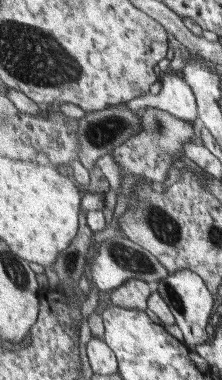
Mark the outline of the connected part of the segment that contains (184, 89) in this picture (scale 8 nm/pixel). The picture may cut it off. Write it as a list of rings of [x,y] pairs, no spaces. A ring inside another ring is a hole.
[[[165,71],[161,77],[159,93],[143,94],[131,102],[126,102],[125,107],[135,113],[141,113],[146,107],[160,108],[187,122],[193,122],[199,116],[196,94],[181,72]]]

